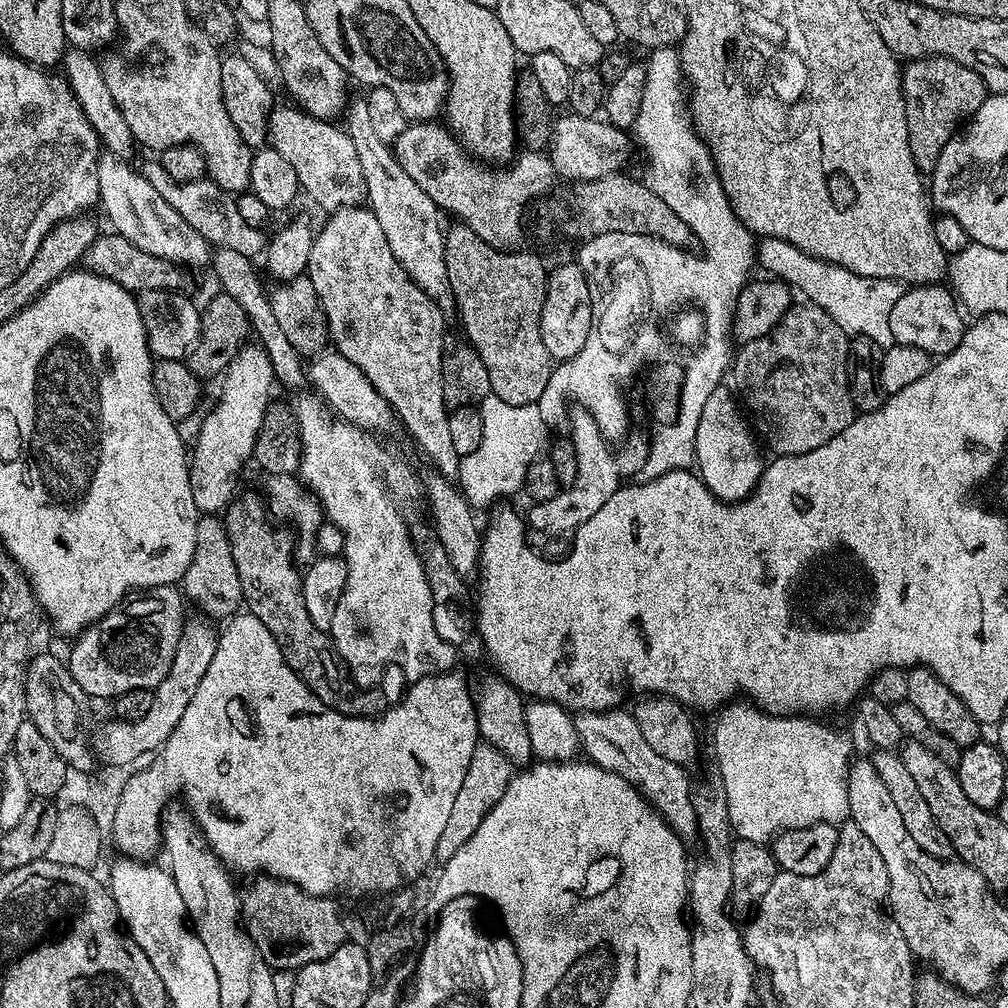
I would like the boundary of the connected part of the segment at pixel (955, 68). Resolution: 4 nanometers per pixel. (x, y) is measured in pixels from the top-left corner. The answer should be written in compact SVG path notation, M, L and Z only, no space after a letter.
M924 56L903 65L900 85L904 91L906 134L910 138L910 158L922 174L930 174L938 166L938 154L946 142L982 106L986 89L982 78L974 70L945 56Z

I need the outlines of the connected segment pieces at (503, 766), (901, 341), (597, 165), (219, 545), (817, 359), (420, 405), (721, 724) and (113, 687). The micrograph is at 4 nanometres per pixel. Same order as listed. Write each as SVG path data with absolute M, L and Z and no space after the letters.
M483 742L477 743L474 754L470 758L470 766L466 770L466 779L462 781L462 787L458 790L458 798L438 838L438 850L436 860L443 862L454 858L458 854L458 846L462 846L469 840L470 836L482 826L482 818L490 814L490 810L502 798L506 786L512 781L514 765L494 746Z
M912 286L904 291L908 292L892 300L888 319L891 339L897 345L926 350L933 358L953 352L958 342L962 342L966 327L961 305L955 295L944 286Z
M557 115L552 125L550 159L557 177L583 182L619 173L628 160L629 133L623 128L615 128L603 118L567 115Z
M204 514L198 522L198 535L194 538L194 558L182 581L182 592L187 603L201 608L209 621L227 621L237 615L244 604L242 582L238 582L238 566L234 566L234 554L230 538L226 534L223 519L216 514Z
M796 302L770 334L743 341L737 352L735 349L730 360L730 387L750 420L752 415L755 435L767 451L797 456L818 450L856 419L848 389L849 339L826 310Z
M371 207L339 208L327 217L324 229L315 233L310 250L307 276L318 294L318 302L328 319L328 334L335 351L352 362L386 398L386 402L396 413L399 427L412 435L420 452L433 464L439 475L455 477L459 470L461 457L454 450L450 438L449 408L442 398L442 350L445 313L424 291L412 281L407 270L400 265L398 258L382 234L382 226L372 213Z
M729 702L719 709L716 720L716 733L712 736L712 746L716 750L716 764L720 767L718 779L724 783L726 790L726 806L730 810L729 822L732 823L733 833L741 840L753 840L755 844L771 841L780 832L789 832L795 828L805 828L815 824L835 824L837 826L849 819L848 814L848 769L854 759L852 744L844 732L831 728L828 724L819 724L819 719L809 718L804 714L795 716L772 716L756 707L751 702Z
M165 586L155 594L140 594L132 599L113 608L91 628L84 629L73 643L77 644L72 653L66 656L70 674L85 697L97 696L100 700L111 701L130 690L154 690L162 678L170 674L186 619L186 600L181 589Z

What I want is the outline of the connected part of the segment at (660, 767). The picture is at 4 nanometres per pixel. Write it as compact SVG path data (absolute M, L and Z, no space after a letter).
M612 708L609 712L582 712L575 717L576 729L582 745L582 752L591 763L608 772L626 778L644 795L645 800L655 808L663 820L678 833L685 842L697 839L700 827L694 814L692 801L693 781L688 781L685 765L675 764L651 748L642 738L635 715Z

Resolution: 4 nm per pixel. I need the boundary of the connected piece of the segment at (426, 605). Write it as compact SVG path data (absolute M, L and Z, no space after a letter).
M315 395L298 397L294 411L296 424L300 427L299 479L319 501L327 523L333 524L344 535L342 559L348 567L348 577L330 625L330 639L337 657L347 668L348 675L364 690L373 687L384 668L390 667L392 663L404 671L408 682L449 671L458 652L433 633L430 582L426 580L424 563L420 561L420 555L412 544L409 521L404 521L392 497L392 492L415 490L411 470L380 441L383 439L379 435L337 418Z

